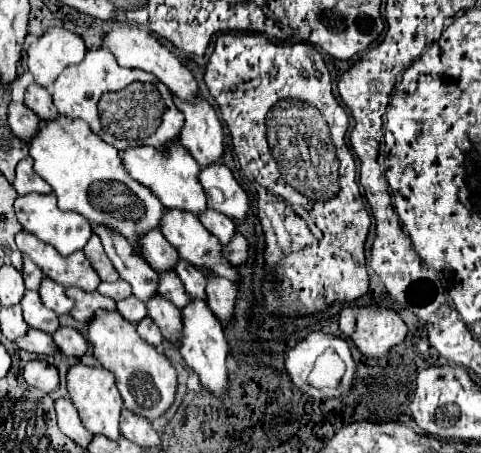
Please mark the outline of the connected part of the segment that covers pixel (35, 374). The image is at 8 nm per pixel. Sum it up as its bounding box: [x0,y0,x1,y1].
[24,359,58,393]

